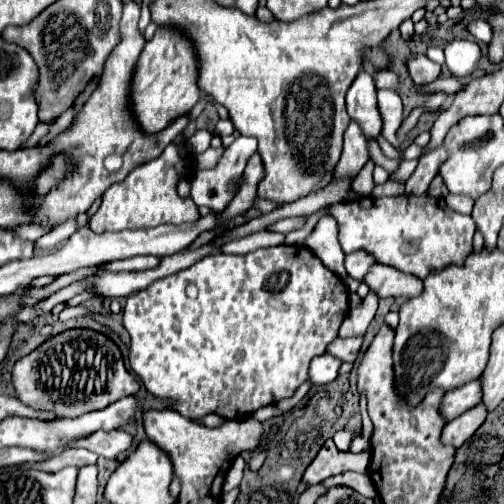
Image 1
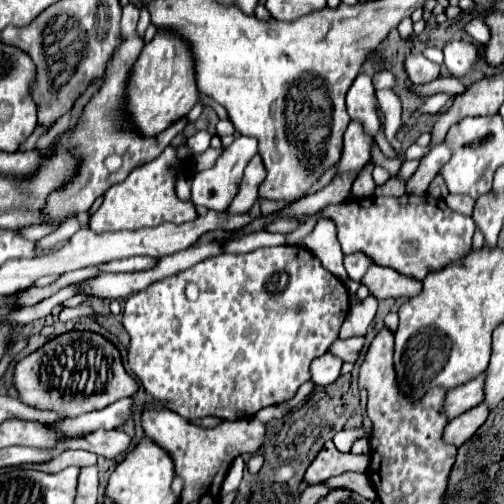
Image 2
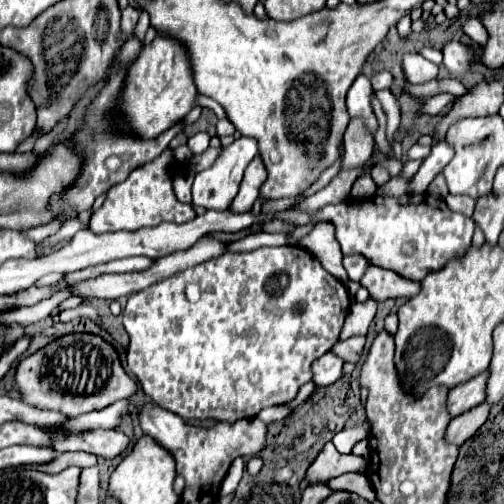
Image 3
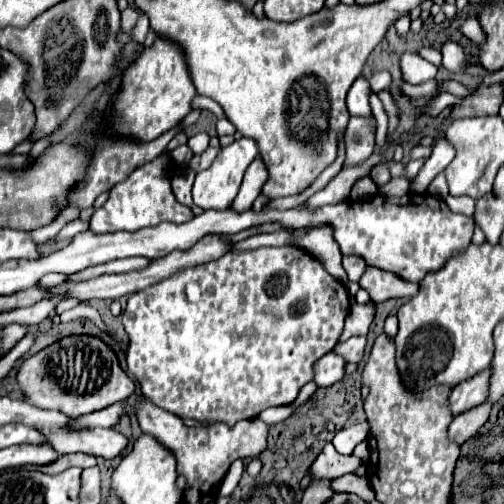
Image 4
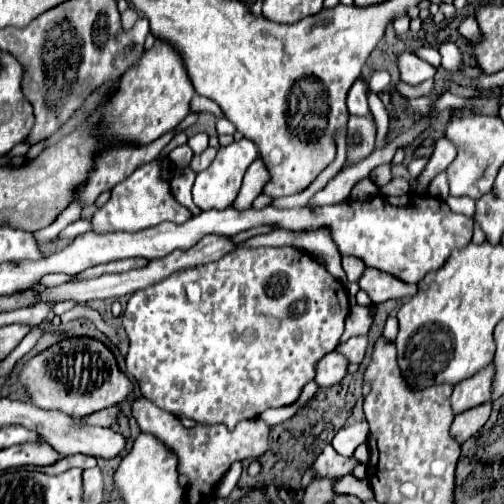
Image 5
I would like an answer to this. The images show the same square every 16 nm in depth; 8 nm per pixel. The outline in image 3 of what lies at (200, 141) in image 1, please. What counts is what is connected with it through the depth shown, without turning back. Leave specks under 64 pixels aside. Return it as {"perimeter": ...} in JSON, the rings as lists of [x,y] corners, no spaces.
{"perimeter":[[[198,132],[196,136],[188,138],[188,147],[193,154],[201,154],[208,148],[211,137],[206,132]]]}

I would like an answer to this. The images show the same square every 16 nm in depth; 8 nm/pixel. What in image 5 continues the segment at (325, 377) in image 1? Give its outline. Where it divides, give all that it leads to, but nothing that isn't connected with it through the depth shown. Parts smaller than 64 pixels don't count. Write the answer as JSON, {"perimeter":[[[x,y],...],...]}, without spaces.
{"perimeter":[[[330,352],[316,368],[316,382],[318,386],[328,388],[332,384],[338,384],[346,376],[346,370],[348,370],[346,356],[340,352]]]}

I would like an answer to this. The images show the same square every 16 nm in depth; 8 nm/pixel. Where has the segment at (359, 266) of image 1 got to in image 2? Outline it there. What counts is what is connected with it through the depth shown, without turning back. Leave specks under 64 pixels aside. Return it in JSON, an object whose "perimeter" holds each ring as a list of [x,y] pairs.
{"perimeter":[[[350,254],[350,256],[344,256],[344,268],[348,272],[348,276],[352,280],[362,280],[364,272],[368,270],[368,266],[372,266],[370,258],[364,256],[364,254]]]}

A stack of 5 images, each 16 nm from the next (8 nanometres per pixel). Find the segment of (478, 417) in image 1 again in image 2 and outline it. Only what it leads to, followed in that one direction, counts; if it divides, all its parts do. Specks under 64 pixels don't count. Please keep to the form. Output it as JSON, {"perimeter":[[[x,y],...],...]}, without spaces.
{"perimeter":[[[478,404],[478,406],[470,408],[468,412],[460,414],[458,418],[452,418],[450,424],[446,426],[444,442],[454,444],[454,446],[462,446],[486,422],[488,410],[490,408],[484,408],[484,404]]]}

